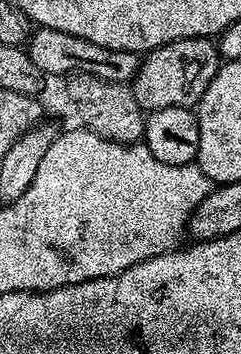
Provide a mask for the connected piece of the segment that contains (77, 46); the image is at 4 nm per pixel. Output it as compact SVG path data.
M36 27L32 31L25 44L25 51L29 58L33 58L37 70L41 70L44 77L60 76L66 78L73 72L93 74L93 78L101 78L105 82L117 82L118 84L130 84L134 80L139 69L140 53L126 52L125 50L109 50L105 46L97 46L97 42L89 42L85 38L77 38L73 34L65 34L65 30L53 30L52 28Z

